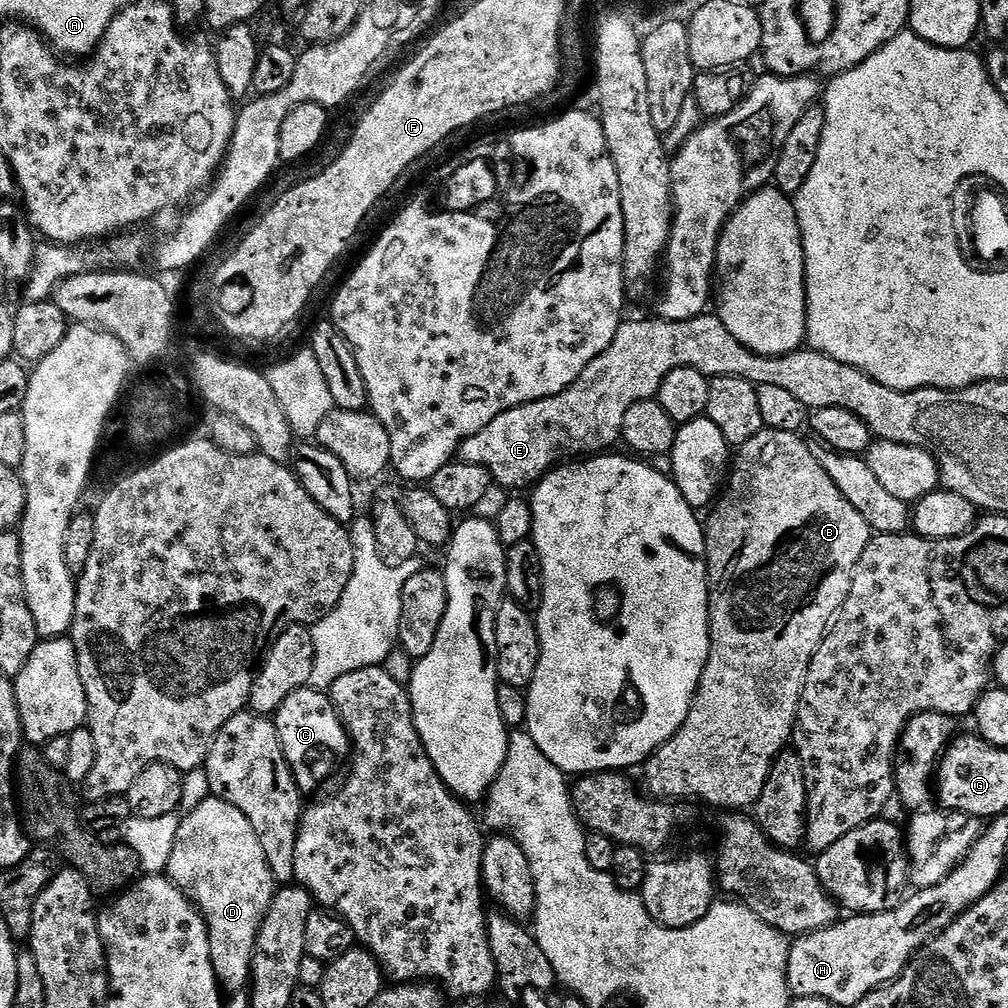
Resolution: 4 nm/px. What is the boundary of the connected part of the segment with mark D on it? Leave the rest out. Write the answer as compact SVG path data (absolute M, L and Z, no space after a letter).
M210 795L181 819L166 875L203 913L221 985L229 993L247 989L252 978L256 939L278 887L266 850L262 850L262 842L258 842L258 834L250 826L250 818L238 806Z

